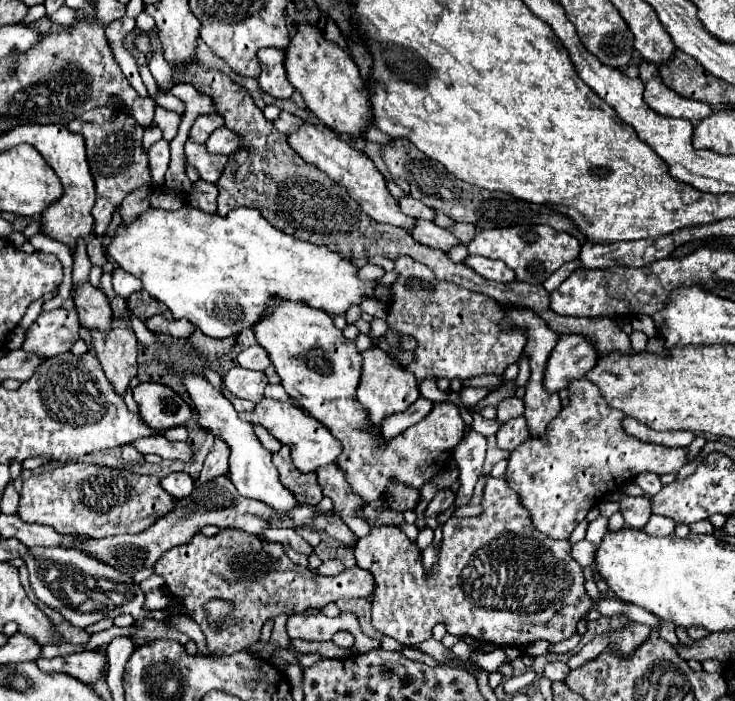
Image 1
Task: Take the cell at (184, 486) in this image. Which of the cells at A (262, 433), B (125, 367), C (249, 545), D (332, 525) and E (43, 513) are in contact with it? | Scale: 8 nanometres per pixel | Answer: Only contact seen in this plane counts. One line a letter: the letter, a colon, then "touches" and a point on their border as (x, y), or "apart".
A: apart
B: apart
C: apart
D: touches (188, 494)
E: touches (166, 490)

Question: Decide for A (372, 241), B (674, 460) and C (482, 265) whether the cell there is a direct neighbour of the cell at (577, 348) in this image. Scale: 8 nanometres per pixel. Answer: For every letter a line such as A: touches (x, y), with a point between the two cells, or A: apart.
A: touches (583, 336)
B: touches (575, 379)
C: apart

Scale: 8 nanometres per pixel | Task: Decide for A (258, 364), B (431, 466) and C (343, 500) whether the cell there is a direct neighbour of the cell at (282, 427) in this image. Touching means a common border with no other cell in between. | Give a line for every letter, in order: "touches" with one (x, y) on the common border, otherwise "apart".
A: apart
B: touches (326, 429)
C: touches (324, 466)

